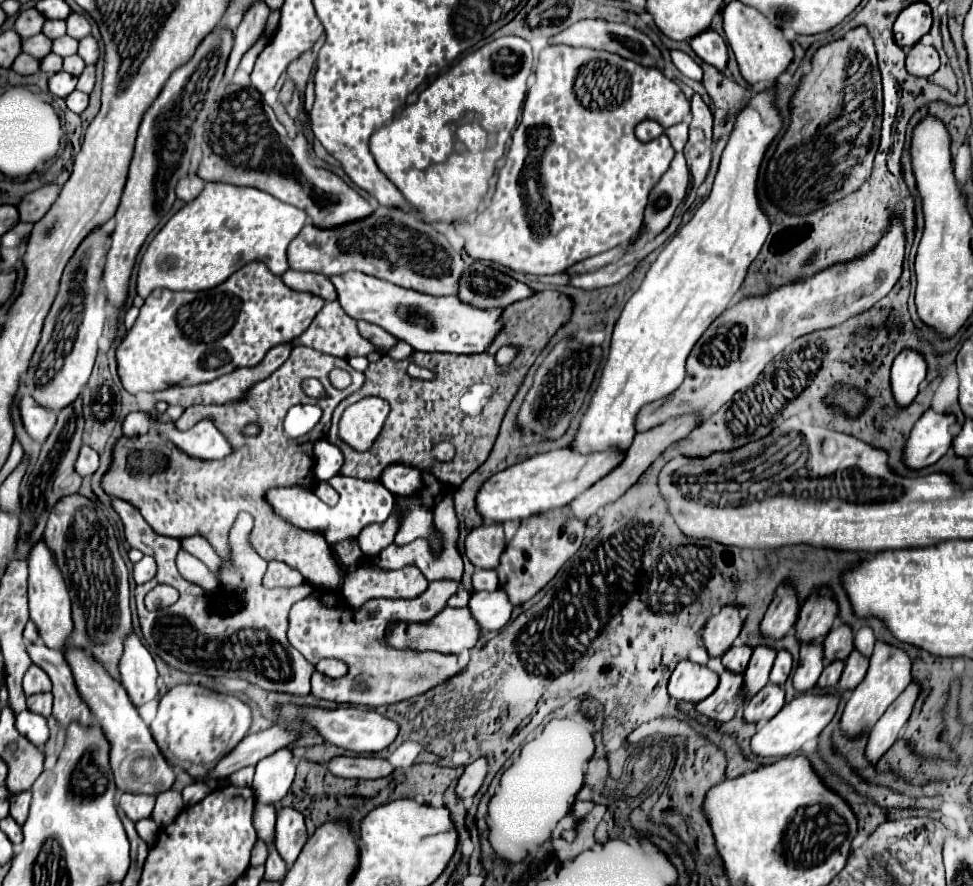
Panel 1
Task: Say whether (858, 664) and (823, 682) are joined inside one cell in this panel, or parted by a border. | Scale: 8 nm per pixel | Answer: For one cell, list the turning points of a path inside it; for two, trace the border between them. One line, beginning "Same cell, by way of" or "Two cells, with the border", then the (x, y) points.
Two cells, with the border (836, 688), (838, 681), (840, 681), (840, 677), (842, 676), (845, 667), (845, 662)

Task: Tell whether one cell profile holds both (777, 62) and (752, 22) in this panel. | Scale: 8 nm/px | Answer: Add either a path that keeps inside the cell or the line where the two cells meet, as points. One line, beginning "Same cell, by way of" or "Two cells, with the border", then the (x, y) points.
Same cell, by way of (770, 38)

